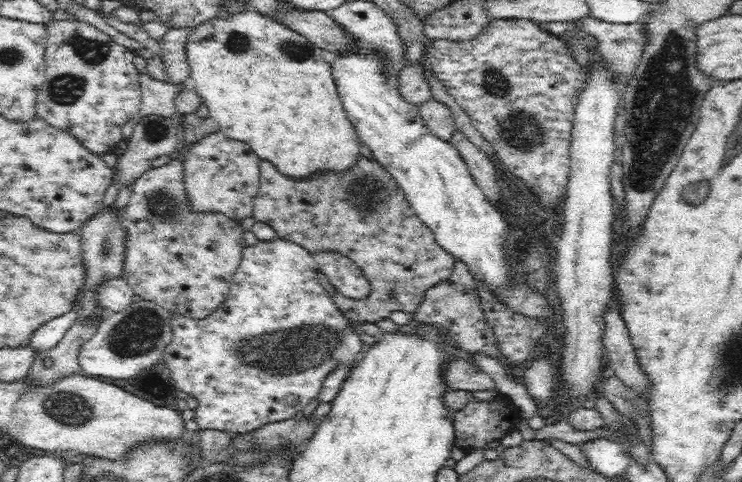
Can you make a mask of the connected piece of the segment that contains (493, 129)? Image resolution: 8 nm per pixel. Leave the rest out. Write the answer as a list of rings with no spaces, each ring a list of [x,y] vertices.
[[[498,20],[490,22],[485,26],[484,32],[474,37],[474,40],[464,40],[464,42],[455,42],[454,40],[436,40],[432,42],[432,46],[426,49],[425,60],[432,70],[432,75],[438,79],[440,83],[446,87],[446,90],[454,98],[458,107],[472,119],[476,130],[492,145],[498,159],[504,164],[504,167],[510,170],[512,175],[517,176],[530,189],[530,192],[538,197],[540,206],[543,210],[555,208],[562,205],[560,198],[565,196],[567,184],[569,181],[569,162],[570,162],[570,146],[571,146],[571,130],[573,129],[573,120],[575,117],[575,108],[582,96],[583,86],[586,84],[590,74],[584,70],[580,64],[573,58],[567,44],[562,40],[561,36],[550,35],[546,29],[542,29],[540,25],[533,20]]]

